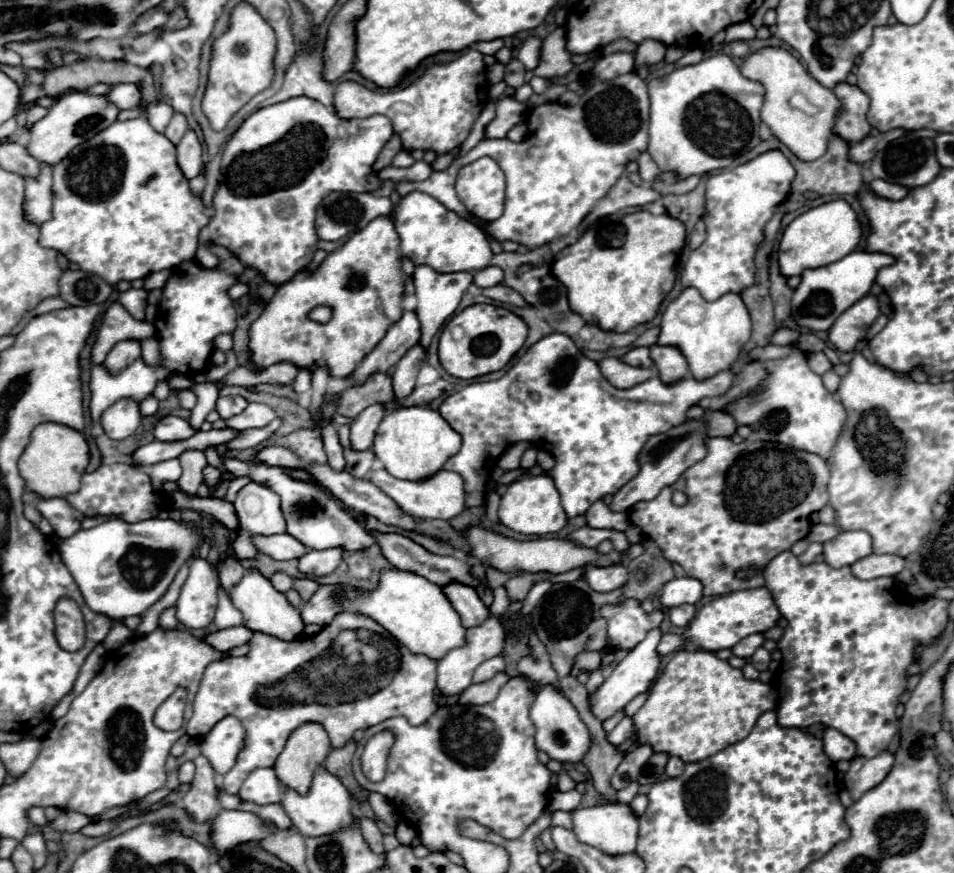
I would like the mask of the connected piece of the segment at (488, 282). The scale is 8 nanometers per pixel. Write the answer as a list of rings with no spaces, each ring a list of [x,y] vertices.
[[[490,265],[490,267],[484,267],[482,271],[478,271],[474,275],[474,285],[478,285],[478,287],[494,287],[494,285],[502,283],[502,279],[504,279],[504,271],[500,267]]]

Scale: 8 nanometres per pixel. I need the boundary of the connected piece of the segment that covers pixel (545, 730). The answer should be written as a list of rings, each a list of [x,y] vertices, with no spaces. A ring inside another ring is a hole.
[[[544,685],[538,691],[530,707],[530,719],[536,725],[536,747],[546,751],[552,759],[558,759],[562,763],[576,763],[588,751],[590,733],[586,725],[580,721],[574,705],[564,697],[564,693],[556,685]]]

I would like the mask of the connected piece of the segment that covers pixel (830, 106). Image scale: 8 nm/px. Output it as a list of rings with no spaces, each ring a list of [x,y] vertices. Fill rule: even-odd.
[[[762,47],[750,53],[742,61],[740,73],[764,85],[766,93],[760,117],[770,127],[770,131],[802,161],[814,161],[816,157],[822,157],[824,149],[828,147],[828,137],[832,137],[832,125],[836,113],[840,111],[840,101],[836,101],[836,95],[830,89],[822,87],[814,77],[810,77],[810,73],[802,67],[802,63],[788,49],[782,47]],[[796,93],[806,95],[806,99],[820,111],[816,115],[806,115],[804,111],[792,107],[790,97]]]

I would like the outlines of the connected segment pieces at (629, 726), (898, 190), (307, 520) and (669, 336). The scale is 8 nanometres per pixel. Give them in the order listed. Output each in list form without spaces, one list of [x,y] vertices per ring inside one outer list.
[[[624,717],[624,719],[614,727],[614,731],[608,735],[608,741],[612,741],[614,745],[622,745],[628,737],[632,737],[634,731],[636,731],[636,729],[634,729],[634,723],[632,723],[632,717]]]
[[[874,179],[868,183],[868,187],[880,195],[880,197],[886,197],[886,199],[904,199],[908,189],[904,189],[904,185],[896,185],[896,183],[888,183],[888,181],[880,181],[880,179]]]
[[[218,445],[216,453],[220,455],[224,469],[234,473],[236,477],[248,475],[252,477],[256,483],[262,483],[266,487],[270,487],[272,491],[276,491],[282,499],[282,511],[284,511],[284,519],[288,523],[288,533],[292,537],[296,537],[302,545],[306,545],[308,549],[330,549],[330,547],[342,547],[342,549],[368,549],[370,545],[374,545],[374,537],[350,515],[346,513],[334,499],[330,499],[322,489],[318,489],[312,483],[304,483],[304,481],[294,481],[286,475],[284,469],[280,467],[268,467],[268,465],[248,465],[244,461],[226,457],[226,447]]]
[[[692,287],[684,289],[680,297],[666,307],[660,327],[662,333],[658,337],[658,345],[676,345],[684,353],[690,373],[696,379],[706,379],[718,371],[726,371],[740,355],[752,331],[748,309],[738,293],[728,293],[718,301],[706,303]]]

